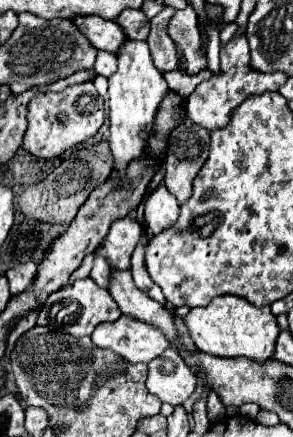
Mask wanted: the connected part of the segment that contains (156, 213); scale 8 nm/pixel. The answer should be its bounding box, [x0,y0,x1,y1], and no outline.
[145,184,179,234]

